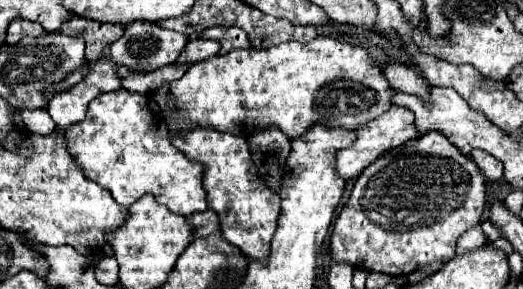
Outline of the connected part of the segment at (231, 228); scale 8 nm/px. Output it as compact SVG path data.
M195 127L185 135L171 135L171 141L187 159L203 165L203 187L207 191L209 207L221 217L223 237L247 253L249 259L263 261L277 225L279 195L271 191L263 179L259 181L247 139L219 133L215 129Z

